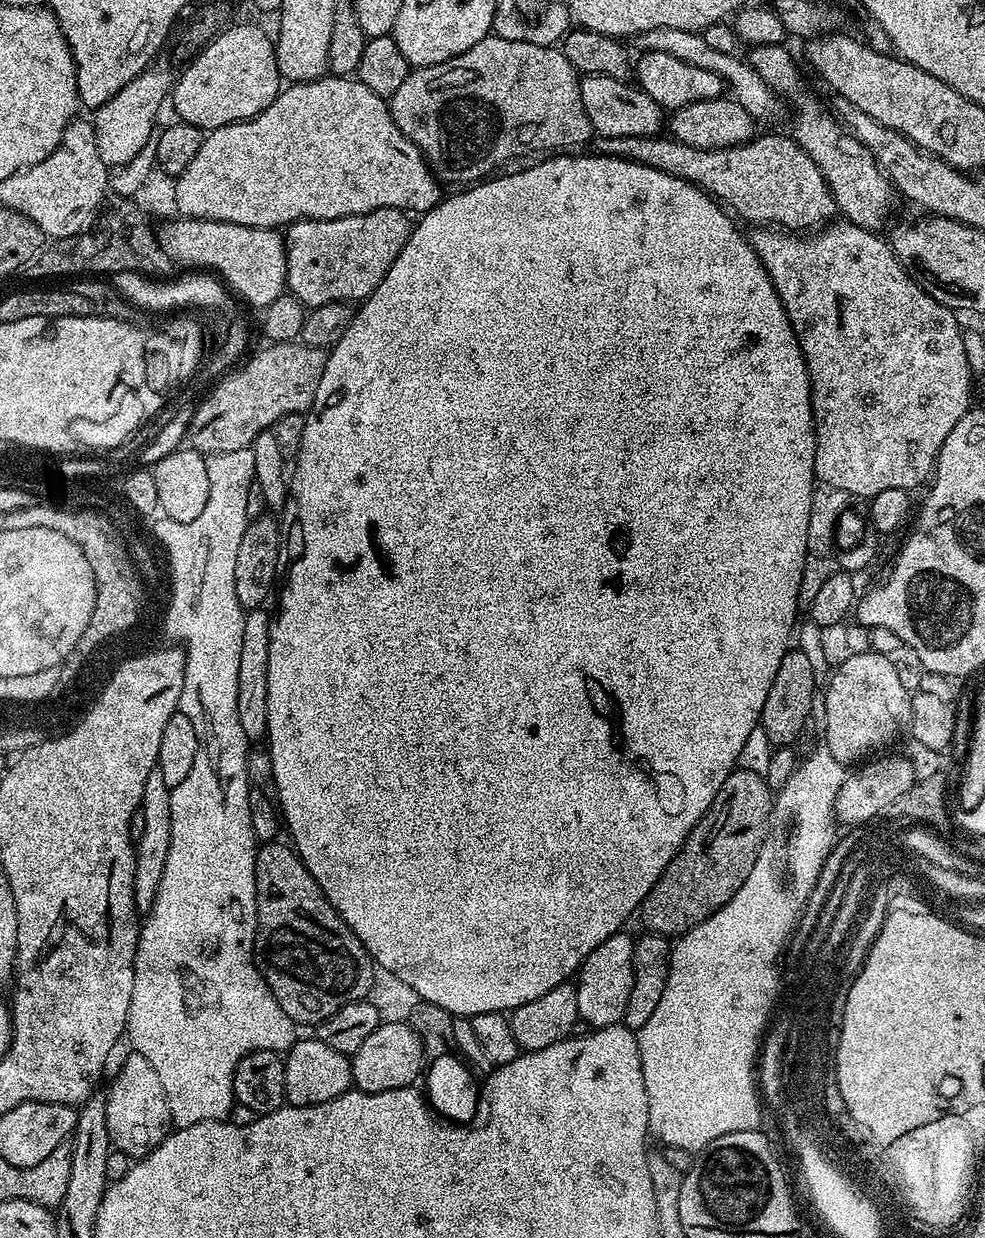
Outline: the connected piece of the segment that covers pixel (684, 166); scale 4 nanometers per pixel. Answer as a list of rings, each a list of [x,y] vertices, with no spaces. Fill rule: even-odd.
[[[664,134],[597,135],[591,141],[590,148],[601,156],[633,160],[642,166],[689,180],[719,201],[725,209],[735,213],[741,221],[749,220],[752,226],[775,226],[780,230],[804,234],[827,225],[837,215],[838,209],[818,166],[804,148],[796,145],[791,135],[760,135],[753,135],[746,143],[729,148],[695,148],[667,135],[664,137]]]

